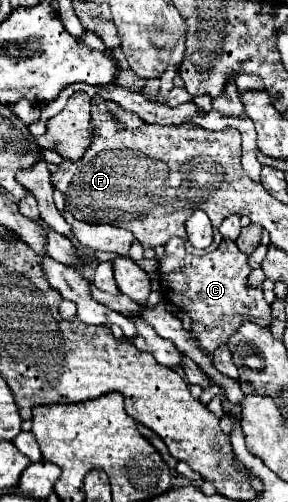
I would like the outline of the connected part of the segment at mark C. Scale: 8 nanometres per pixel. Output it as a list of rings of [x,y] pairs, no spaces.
[[[173,237],[165,245],[165,257],[159,261],[159,281],[163,297],[167,303],[185,311],[191,317],[193,335],[199,341],[199,347],[207,353],[227,343],[227,337],[237,331],[241,321],[253,321],[261,327],[269,327],[271,309],[263,299],[261,287],[251,287],[247,275],[251,271],[247,255],[239,251],[235,241],[221,241],[215,251],[203,255],[191,255],[185,249],[181,237]]]

